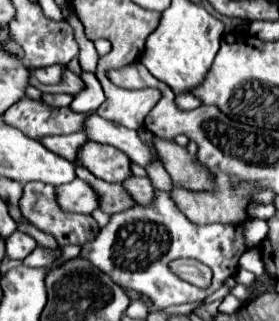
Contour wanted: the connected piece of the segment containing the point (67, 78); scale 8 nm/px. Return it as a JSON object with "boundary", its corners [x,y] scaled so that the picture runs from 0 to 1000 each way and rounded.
{"boundary":[[[251,218],[229,224],[229,255],[215,268],[151,268],[151,287],[244,287],[244,293],[280,293],[301,274],[301,255]]]}

